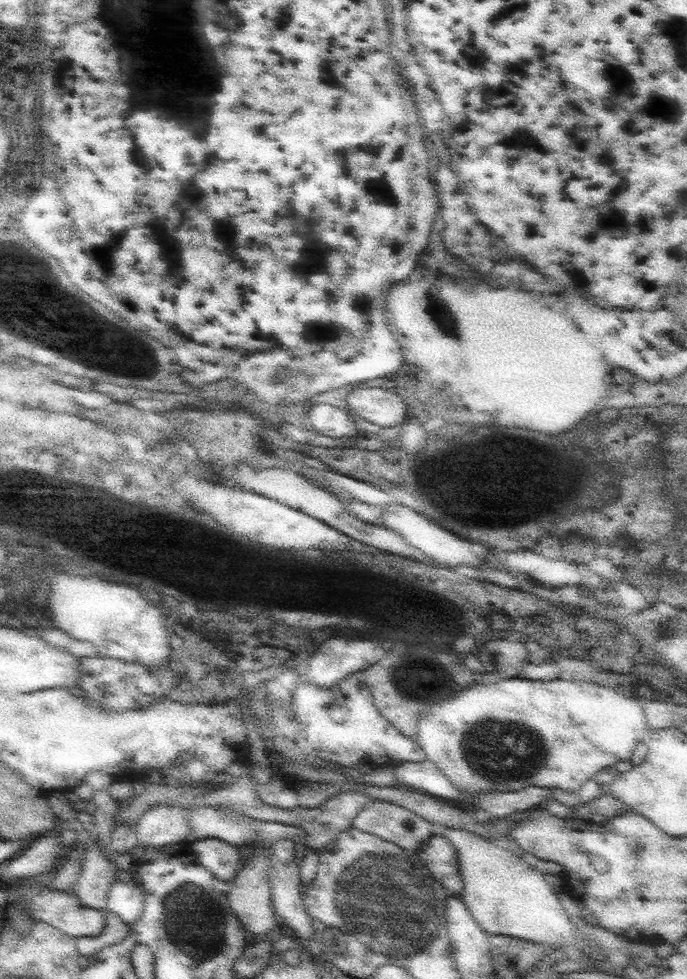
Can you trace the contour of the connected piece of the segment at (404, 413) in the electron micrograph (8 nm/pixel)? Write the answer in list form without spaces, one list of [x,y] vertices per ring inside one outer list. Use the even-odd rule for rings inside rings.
[[[355,388],[347,394],[345,402],[349,414],[357,414],[357,418],[381,428],[405,424],[411,410],[407,398],[383,388]]]

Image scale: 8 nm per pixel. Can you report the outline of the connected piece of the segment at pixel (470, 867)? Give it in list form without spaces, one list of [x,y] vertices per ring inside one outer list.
[[[445,828],[443,836],[457,852],[459,876],[463,882],[461,902],[487,936],[521,938],[561,952],[569,950],[573,944],[595,948],[591,942],[579,940],[579,930],[569,922],[571,904],[563,894],[555,894],[555,890],[545,882],[545,874],[531,870],[521,860],[521,854],[513,854],[509,848],[497,848],[487,842],[487,838],[461,828]]]

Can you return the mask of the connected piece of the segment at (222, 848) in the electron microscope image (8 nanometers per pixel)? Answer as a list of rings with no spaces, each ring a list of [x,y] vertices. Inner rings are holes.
[[[191,840],[191,852],[195,862],[207,868],[217,880],[231,882],[241,870],[237,848],[225,840]]]

